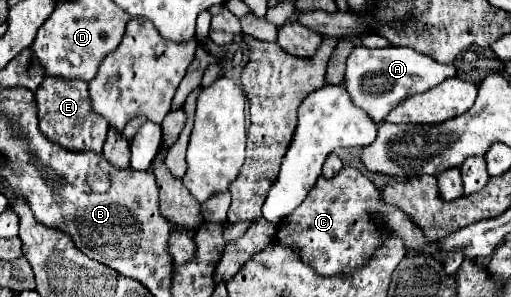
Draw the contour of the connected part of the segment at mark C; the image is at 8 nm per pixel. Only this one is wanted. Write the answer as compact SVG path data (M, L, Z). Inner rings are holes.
M344 167L332 179L320 177L304 203L282 219L274 241L294 245L302 261L312 265L320 275L352 273L354 269L368 263L370 255L376 247L380 247L380 241L384 239L384 235L380 235L382 231L376 231L376 225L370 221L372 213L384 215L386 223L404 239L410 253L418 245L430 245L430 241L424 239L422 231L408 219L408 215L400 213L400 209L396 211L392 205L382 203L380 191L374 187L374 183L354 167Z

